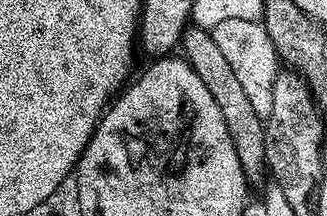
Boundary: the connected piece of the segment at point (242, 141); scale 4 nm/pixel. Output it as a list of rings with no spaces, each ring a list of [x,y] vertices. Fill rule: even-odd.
[[[191,24],[183,31],[181,43],[182,57],[201,76],[201,81],[205,88],[213,95],[213,100],[217,100],[217,106],[221,108],[221,116],[225,116],[225,126],[229,128],[229,136],[233,140],[233,148],[237,148],[237,160],[241,160],[241,172],[245,172],[248,183],[259,182],[268,173],[267,157],[265,156],[265,132],[267,127],[264,119],[253,112],[253,103],[249,101],[249,96],[245,88],[234,74],[229,60],[225,60],[221,48],[217,48],[217,42],[213,40],[210,29]]]

